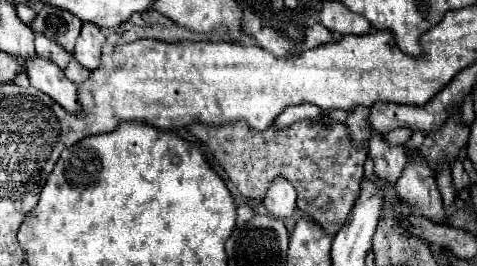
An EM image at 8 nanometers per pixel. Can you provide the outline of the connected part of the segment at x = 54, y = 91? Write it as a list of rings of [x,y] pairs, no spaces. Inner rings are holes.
[[[41,55],[27,57],[25,71],[27,71],[33,87],[47,93],[51,99],[55,99],[67,111],[73,111],[73,113],[79,111],[77,87],[65,77],[65,73],[53,61],[41,59]]]

